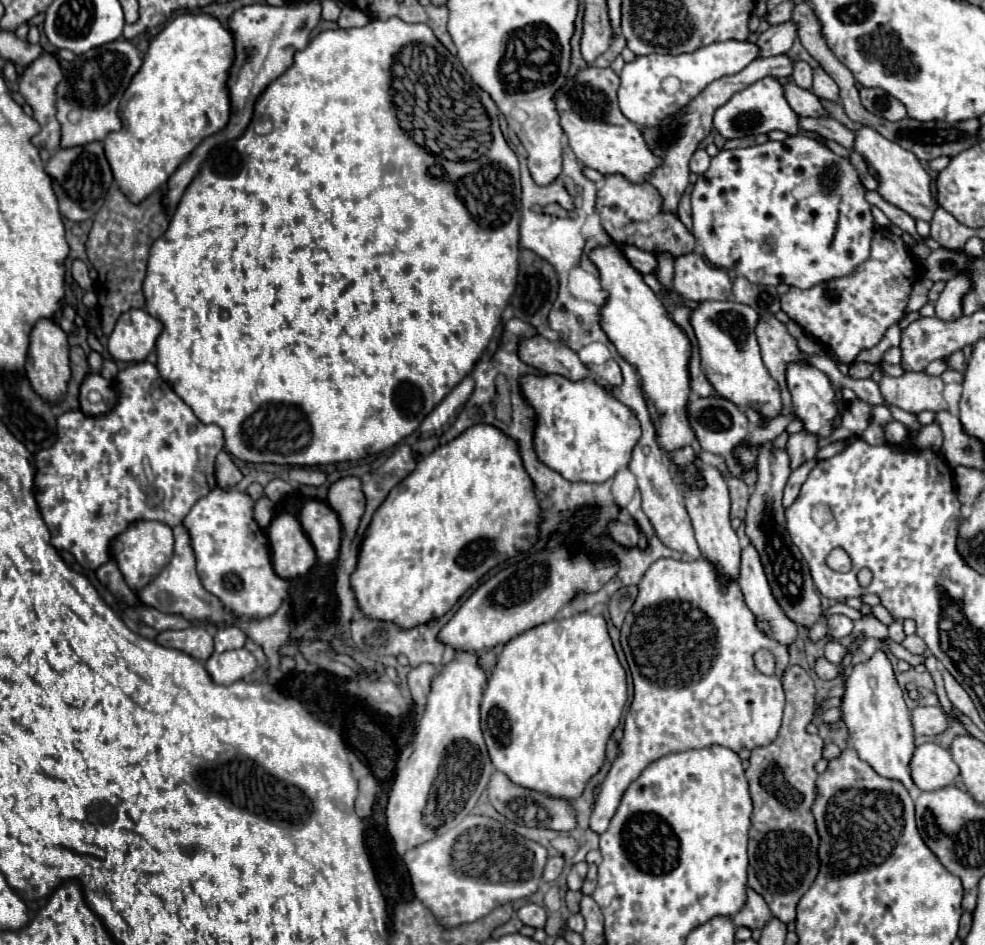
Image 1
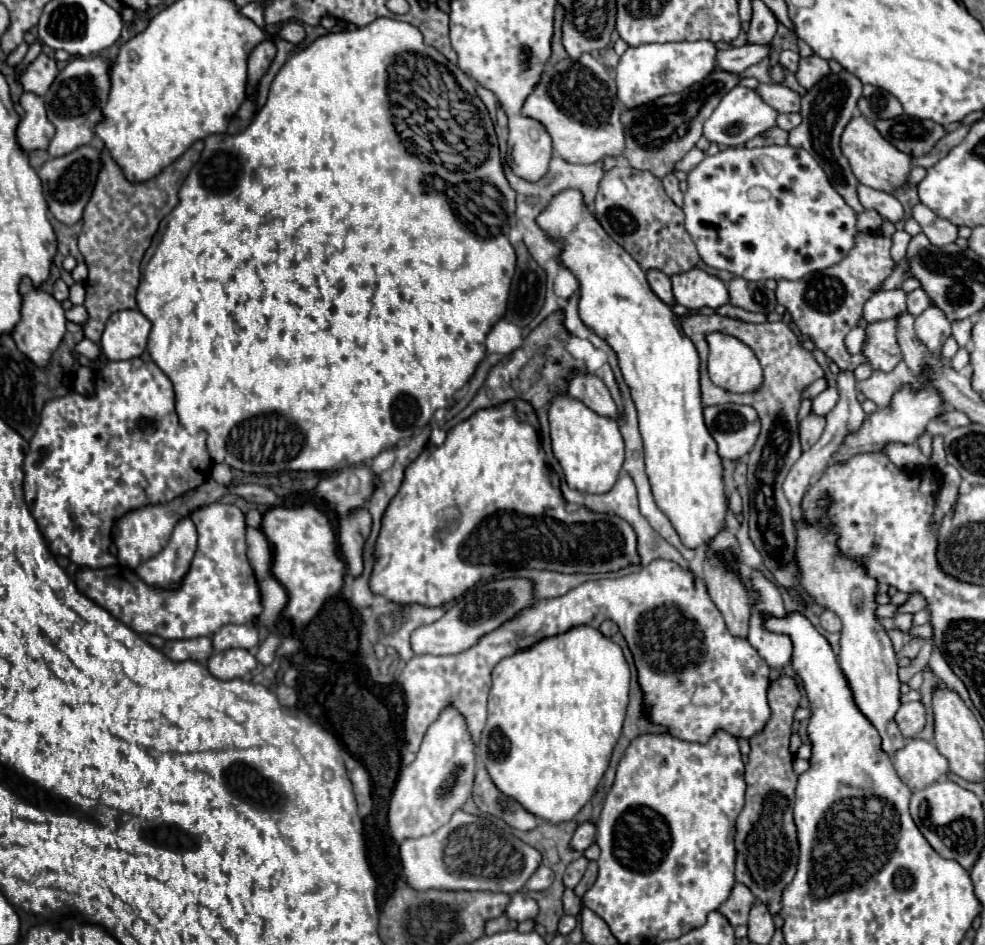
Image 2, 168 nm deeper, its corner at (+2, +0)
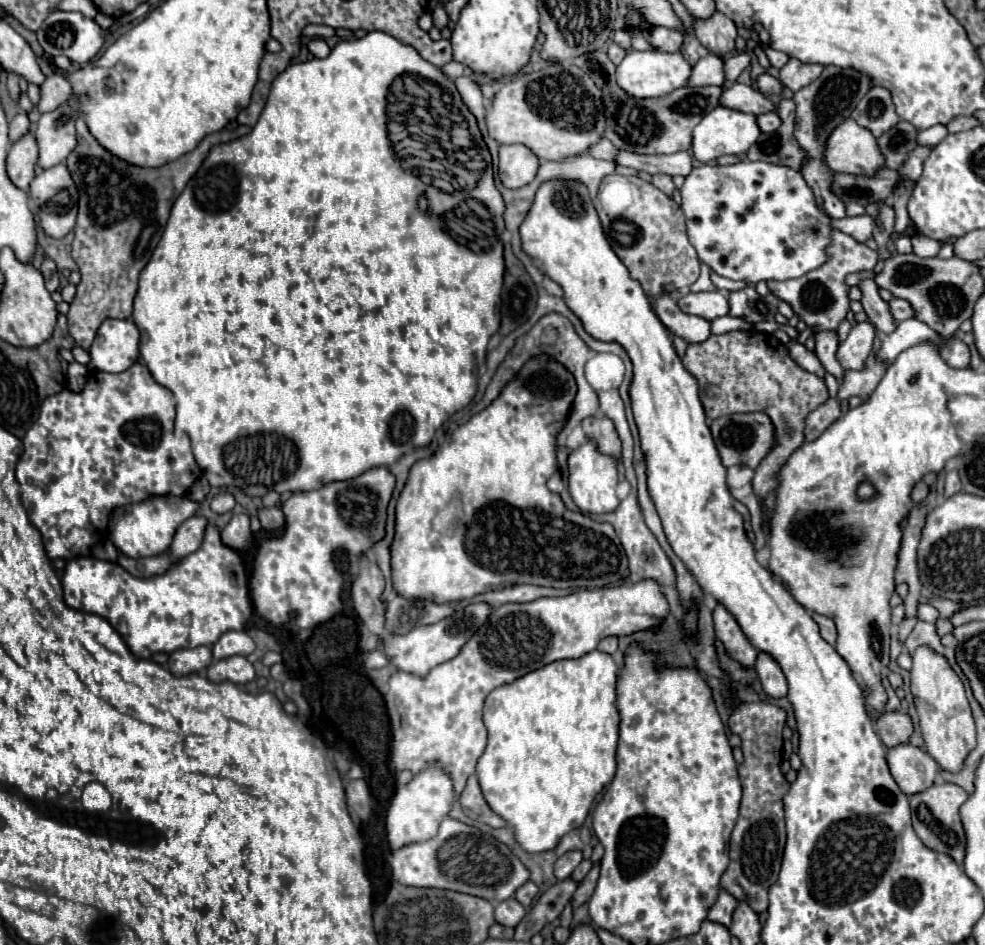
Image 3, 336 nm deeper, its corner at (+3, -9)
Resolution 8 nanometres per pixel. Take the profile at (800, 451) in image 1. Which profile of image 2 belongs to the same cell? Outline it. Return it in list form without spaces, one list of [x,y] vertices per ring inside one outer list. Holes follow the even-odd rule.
[[[810,413],[806,419],[800,421],[800,441],[804,451],[808,451],[820,439],[824,427],[826,427],[826,417],[822,415]]]

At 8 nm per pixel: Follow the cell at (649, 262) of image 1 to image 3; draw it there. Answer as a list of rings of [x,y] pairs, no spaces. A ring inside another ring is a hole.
[[[659,294],[653,304],[659,320],[671,330],[671,334],[683,336],[687,342],[703,342],[709,338],[709,322],[705,318],[681,312],[669,294]]]

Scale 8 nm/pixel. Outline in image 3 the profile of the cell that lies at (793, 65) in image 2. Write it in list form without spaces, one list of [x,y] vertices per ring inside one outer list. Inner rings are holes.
[[[765,46],[765,54],[767,54],[771,66],[777,68],[777,70],[783,68],[783,66],[789,62],[789,56],[787,56],[787,54],[783,54],[783,52],[779,52],[779,50],[773,50],[773,48],[769,48],[769,46]]]

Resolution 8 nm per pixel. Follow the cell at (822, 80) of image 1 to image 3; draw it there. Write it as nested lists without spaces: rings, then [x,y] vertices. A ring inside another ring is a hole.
[[[791,58],[787,62],[787,66],[783,66],[783,70],[779,70],[779,78],[791,92],[797,92],[797,90],[809,86],[813,80],[817,80],[821,72],[823,72],[823,66],[819,66],[819,64],[803,64],[797,58]]]

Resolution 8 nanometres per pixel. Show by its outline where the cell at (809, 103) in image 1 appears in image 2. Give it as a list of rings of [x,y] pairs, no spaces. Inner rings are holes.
[[[768,83],[768,85],[758,85],[756,93],[760,93],[760,97],[772,105],[772,109],[776,109],[778,113],[796,113],[800,111],[800,95],[796,91],[792,91],[786,85],[780,83]]]

